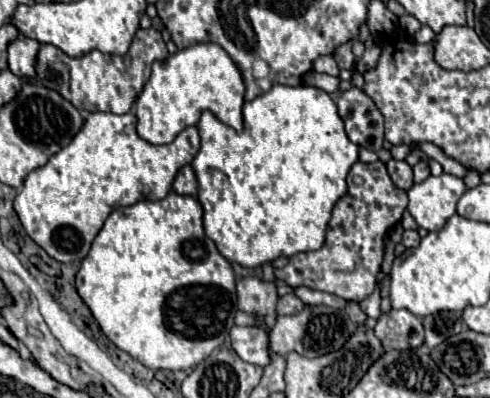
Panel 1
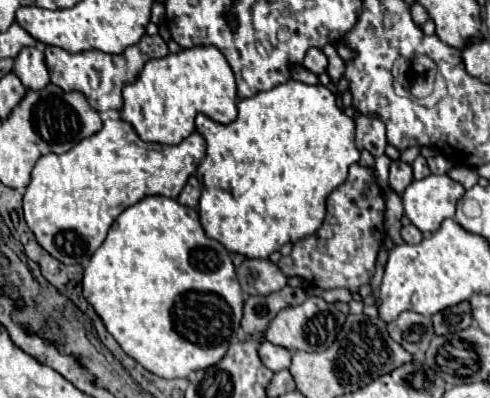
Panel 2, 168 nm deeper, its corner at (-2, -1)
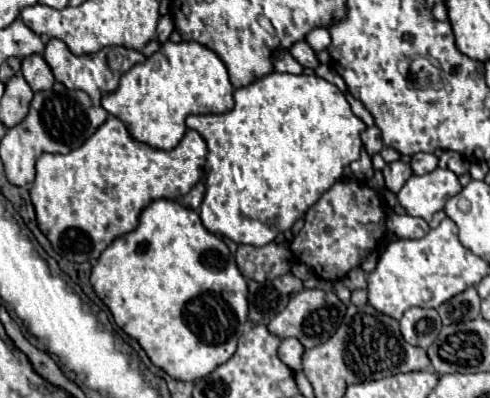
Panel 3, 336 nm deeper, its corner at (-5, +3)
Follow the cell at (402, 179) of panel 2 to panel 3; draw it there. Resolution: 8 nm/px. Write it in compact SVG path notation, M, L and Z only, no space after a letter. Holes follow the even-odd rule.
M397 160L397 162L391 162L383 168L383 178L385 178L385 186L391 190L391 192L399 192L401 186L407 182L407 178L413 176L413 170L409 164Z

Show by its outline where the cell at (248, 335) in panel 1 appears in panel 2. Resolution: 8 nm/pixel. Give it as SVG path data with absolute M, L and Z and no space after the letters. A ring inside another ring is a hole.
M266 338L260 342L260 360L266 368L270 368L272 372L276 370L284 370L290 366L290 352L286 348L280 348L280 346L274 346L270 344Z

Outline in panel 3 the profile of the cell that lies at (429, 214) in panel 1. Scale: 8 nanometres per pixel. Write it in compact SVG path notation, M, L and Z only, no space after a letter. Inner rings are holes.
M435 168L423 176L411 176L399 190L397 200L409 216L419 216L431 222L433 214L443 210L445 202L461 192L459 178L451 170Z

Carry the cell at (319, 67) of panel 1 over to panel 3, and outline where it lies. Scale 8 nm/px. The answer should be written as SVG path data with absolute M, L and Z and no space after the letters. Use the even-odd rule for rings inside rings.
M295 42L291 48L289 48L289 54L301 64L301 66L307 66L307 68L317 68L319 66L319 60L315 56L315 50L311 50L305 42Z

